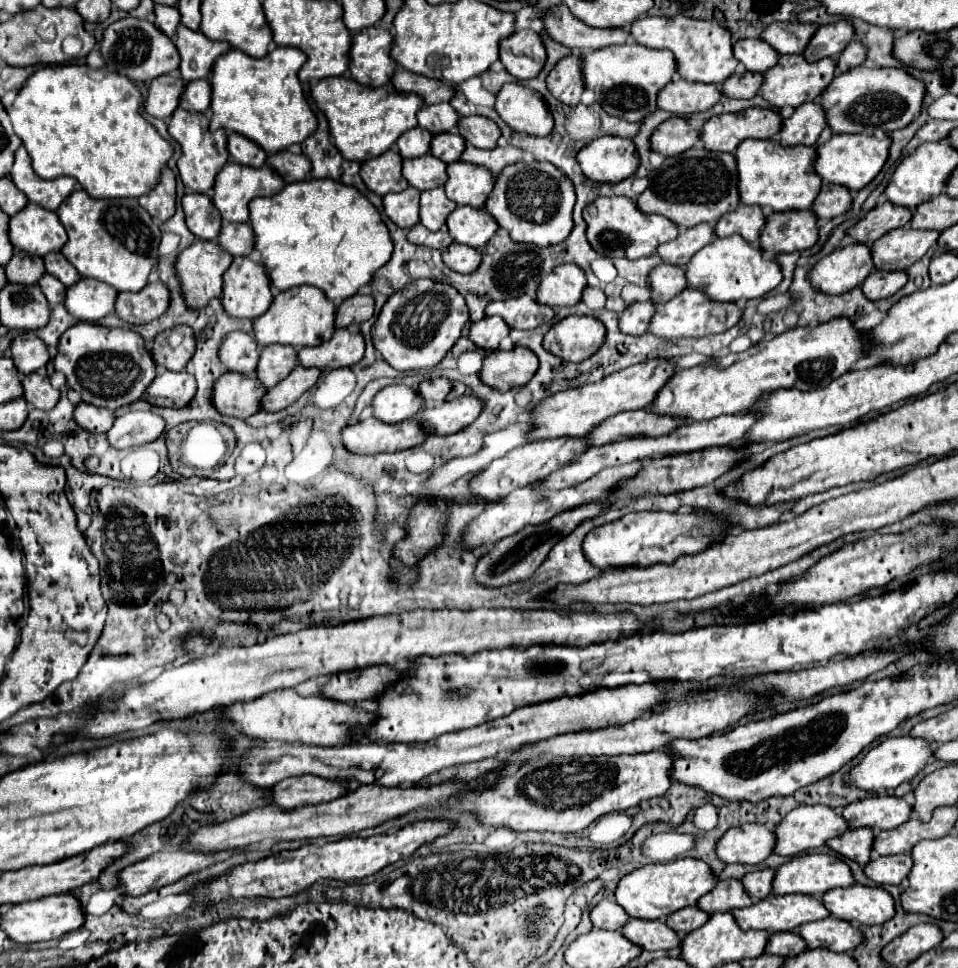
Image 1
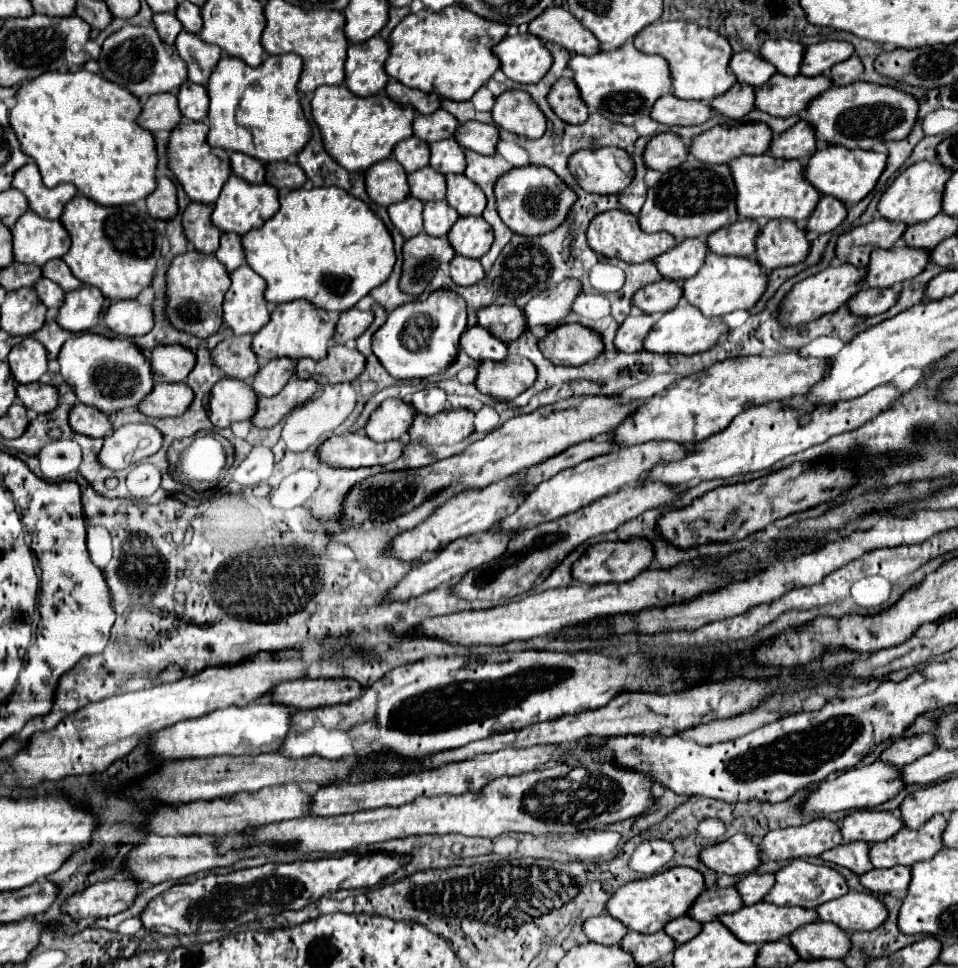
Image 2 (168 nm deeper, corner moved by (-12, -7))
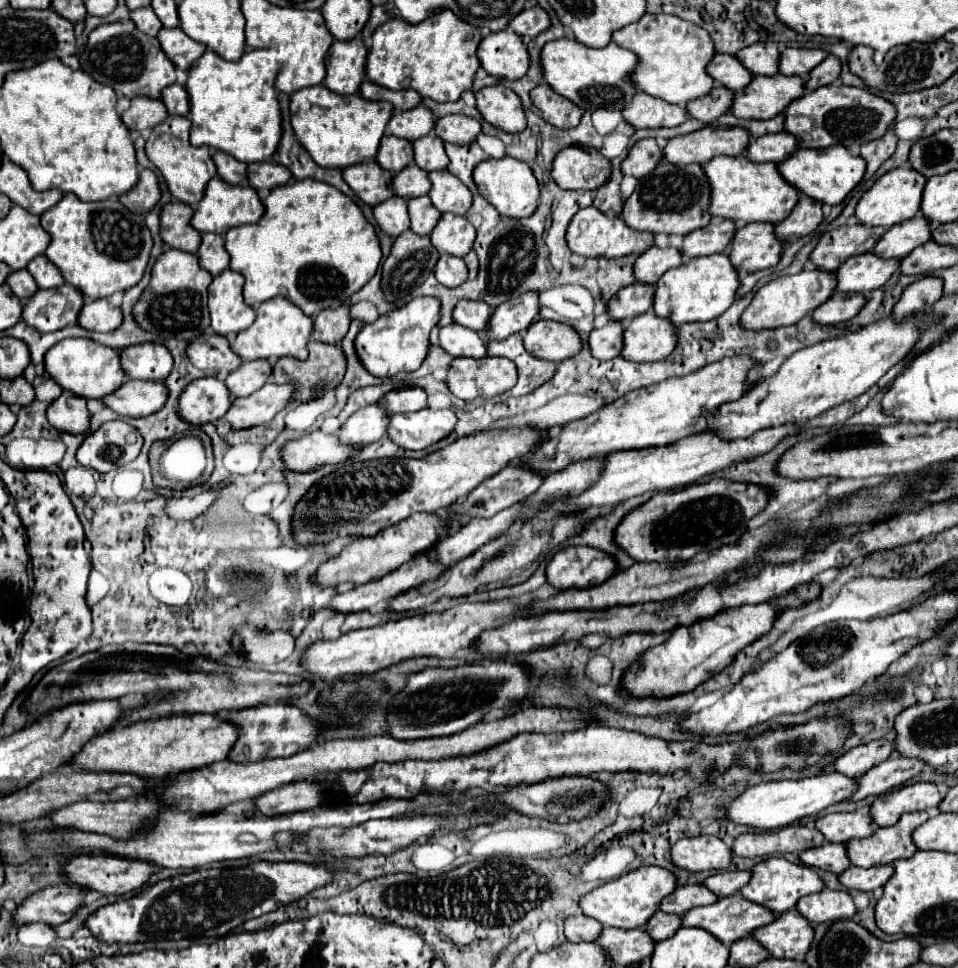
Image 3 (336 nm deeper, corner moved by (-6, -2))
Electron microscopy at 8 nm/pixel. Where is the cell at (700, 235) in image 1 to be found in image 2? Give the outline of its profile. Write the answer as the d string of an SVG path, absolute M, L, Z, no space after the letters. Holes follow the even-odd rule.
M688 238L670 252L658 256L654 262L662 276L682 282L700 270L706 254L708 254L708 246L704 238Z

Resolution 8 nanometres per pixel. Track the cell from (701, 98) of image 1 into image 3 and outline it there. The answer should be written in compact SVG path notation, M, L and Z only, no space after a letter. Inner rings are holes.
M634 93L628 107L622 109L622 117L634 129L656 129L656 127L676 127L686 121L686 111L678 105L666 103L658 97L646 93Z

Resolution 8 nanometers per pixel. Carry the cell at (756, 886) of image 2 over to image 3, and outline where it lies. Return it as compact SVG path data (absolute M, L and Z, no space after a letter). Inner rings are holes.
M722 871L722 873L716 873L708 879L704 879L702 885L708 887L718 897L728 897L728 895L734 895L736 891L740 891L748 881L750 881L748 871L734 871L734 873Z

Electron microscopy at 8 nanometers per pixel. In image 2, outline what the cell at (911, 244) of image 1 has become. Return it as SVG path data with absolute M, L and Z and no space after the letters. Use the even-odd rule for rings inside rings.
M898 244L888 250L874 248L870 254L866 284L872 288L892 288L924 272L928 264L930 250L908 248L906 244Z

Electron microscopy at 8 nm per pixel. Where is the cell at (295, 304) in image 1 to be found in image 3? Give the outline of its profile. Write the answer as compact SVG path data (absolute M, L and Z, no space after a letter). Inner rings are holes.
M274 297L256 307L256 321L246 331L240 331L236 335L236 339L232 341L232 349L240 355L242 361L280 359L280 357L294 357L302 361L308 357L306 343L312 333L312 327L314 327L312 317L304 315L288 299Z

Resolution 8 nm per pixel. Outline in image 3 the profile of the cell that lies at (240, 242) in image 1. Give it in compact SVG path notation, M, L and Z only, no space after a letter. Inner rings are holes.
M216 233L202 235L202 243L198 249L198 261L200 261L200 267L206 269L212 277L220 275L228 267L230 255L226 255L222 235L216 235Z

